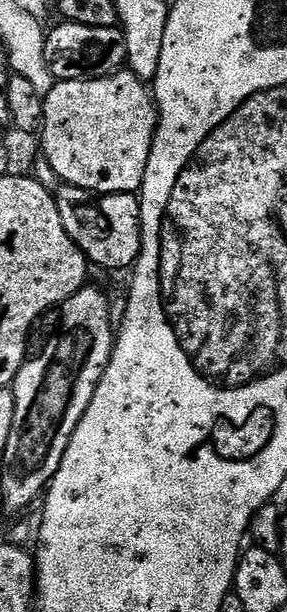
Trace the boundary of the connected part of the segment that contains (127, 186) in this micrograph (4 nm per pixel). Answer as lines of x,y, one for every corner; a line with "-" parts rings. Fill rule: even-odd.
123,70
115,76
105,76
99,80
59,80
51,93
43,99
44,114
42,115
42,127
40,129
40,148
46,154
46,160
50,163
50,168
59,176
59,181
75,184
77,188
82,188
85,192
95,194
113,194
115,192
137,193
144,182
144,174
148,170
148,158
152,154
152,142
158,129
158,105
154,103
154,97
147,81
141,80
136,73

